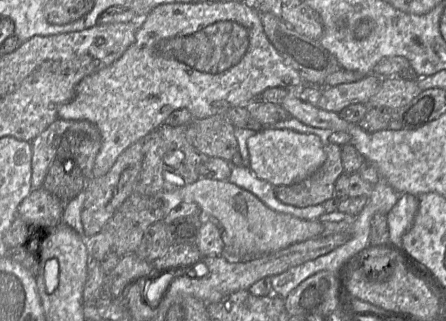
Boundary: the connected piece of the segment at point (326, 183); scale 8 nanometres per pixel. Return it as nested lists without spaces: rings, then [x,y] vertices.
[[[329,142],[324,149],[326,161],[315,173],[299,183],[274,188],[282,203],[307,207],[323,204],[334,197],[335,182],[344,173],[341,146]]]

